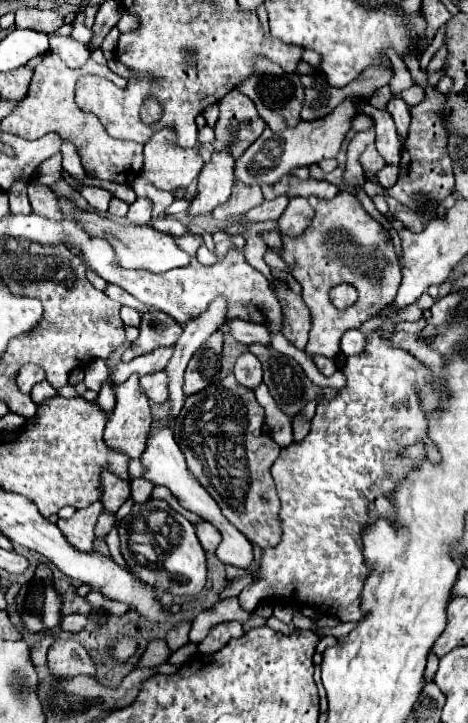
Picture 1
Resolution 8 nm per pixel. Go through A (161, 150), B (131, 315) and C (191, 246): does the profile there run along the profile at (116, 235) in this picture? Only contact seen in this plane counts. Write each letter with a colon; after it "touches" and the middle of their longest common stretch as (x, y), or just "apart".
A: apart
B: apart
C: touches (182, 248)

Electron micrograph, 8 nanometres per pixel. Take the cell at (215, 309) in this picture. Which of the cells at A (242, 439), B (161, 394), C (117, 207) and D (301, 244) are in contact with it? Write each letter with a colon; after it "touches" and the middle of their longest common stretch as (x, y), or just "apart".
A: touches (180, 409)
B: touches (168, 383)
C: apart
D: apart

